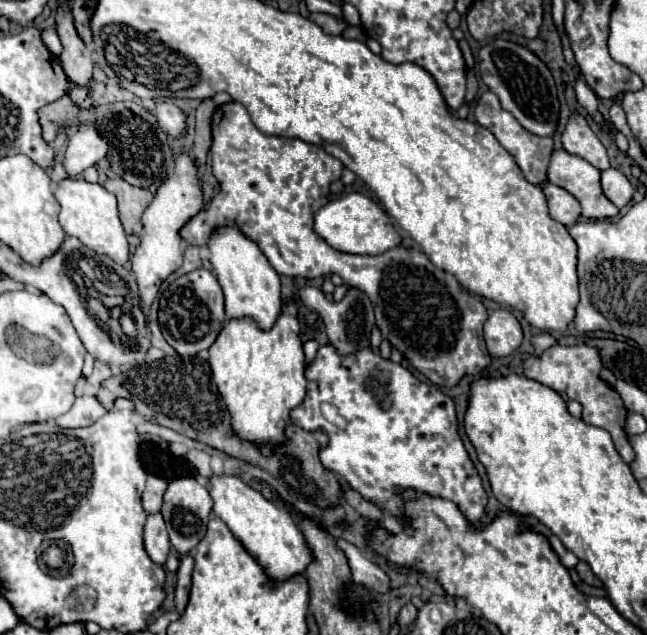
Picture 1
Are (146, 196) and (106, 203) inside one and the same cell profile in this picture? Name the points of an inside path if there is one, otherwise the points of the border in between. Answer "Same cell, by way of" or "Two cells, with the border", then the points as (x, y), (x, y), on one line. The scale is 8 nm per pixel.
Two cells, with the border (101, 182), (106, 191), (109, 191), (110, 193), (113, 193), (116, 196), (120, 221), (122, 227), (124, 228), (124, 231), (130, 238)

